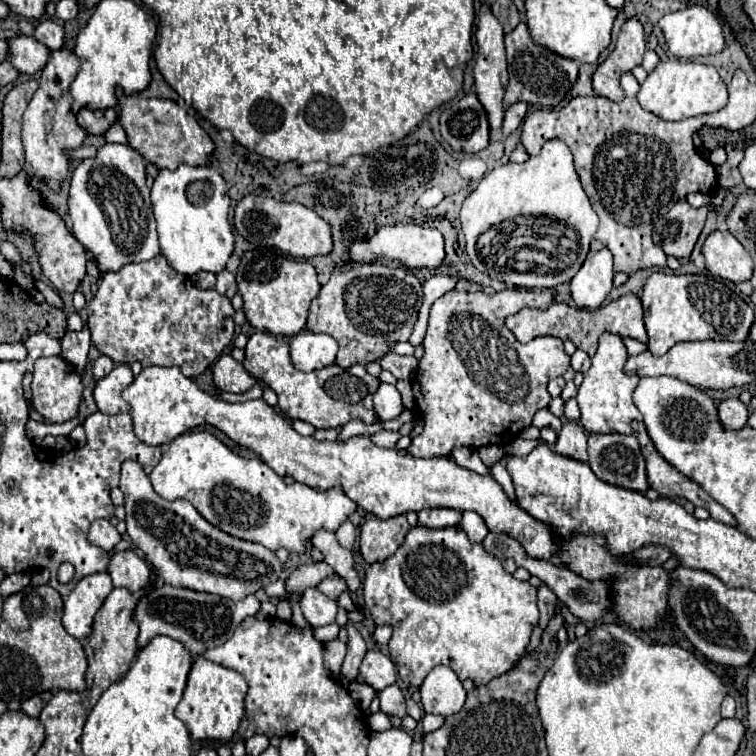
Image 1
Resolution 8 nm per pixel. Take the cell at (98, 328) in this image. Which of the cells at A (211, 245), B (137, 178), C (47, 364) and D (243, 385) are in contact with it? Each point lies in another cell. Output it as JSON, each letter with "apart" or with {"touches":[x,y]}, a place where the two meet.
{"A":{"touches":[172,268]},"B":{"touches":[131,262]},"C":"apart","D":{"touches":[215,360]}}

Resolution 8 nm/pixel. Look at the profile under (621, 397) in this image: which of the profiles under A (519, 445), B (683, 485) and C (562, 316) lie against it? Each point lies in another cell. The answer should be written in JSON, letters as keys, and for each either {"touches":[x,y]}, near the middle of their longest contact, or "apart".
{"A":"apart","B":{"touches":[633,425]},"C":{"touches":[600,336]}}

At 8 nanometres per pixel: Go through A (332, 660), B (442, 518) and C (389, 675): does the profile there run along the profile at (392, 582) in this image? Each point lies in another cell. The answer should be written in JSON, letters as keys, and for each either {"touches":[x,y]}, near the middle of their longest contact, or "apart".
{"A":"apart","B":{"touches":[437,528]},"C":{"touches":[392,661]}}

